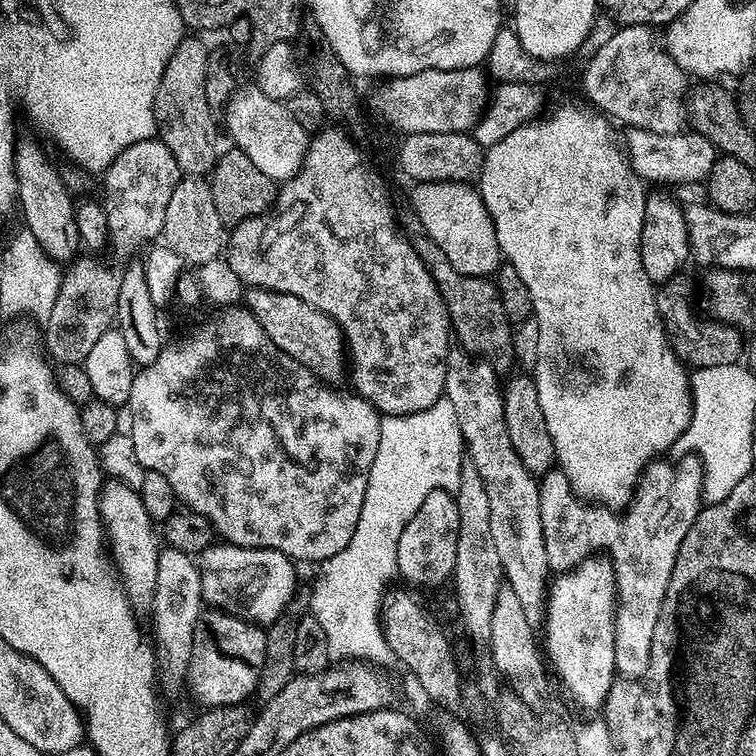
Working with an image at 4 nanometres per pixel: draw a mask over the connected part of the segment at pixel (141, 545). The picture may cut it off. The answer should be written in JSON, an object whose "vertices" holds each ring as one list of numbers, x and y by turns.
{"vertices":[[112,478,103,485,99,501,100,518,107,535,110,537,110,556,114,561,115,567,122,573,125,581,151,581,154,576,152,567,158,562,160,548,158,547,157,533,156,536,152,533,154,521,146,514,146,506,142,506,139,491,135,487,123,484,122,481]]}

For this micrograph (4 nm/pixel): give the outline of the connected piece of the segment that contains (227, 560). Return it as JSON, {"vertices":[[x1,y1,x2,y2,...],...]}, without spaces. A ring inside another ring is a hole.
{"vertices":[[213,542,207,550,200,553,198,563,204,604,221,612,228,612,232,616,240,616,243,620,249,620,251,624,271,626,280,615,286,612,288,608,286,606,296,592,297,565,278,550,240,548,236,544]]}

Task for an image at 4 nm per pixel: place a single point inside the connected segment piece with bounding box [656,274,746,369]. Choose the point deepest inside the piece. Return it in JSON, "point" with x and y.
{"point":[703,343]}

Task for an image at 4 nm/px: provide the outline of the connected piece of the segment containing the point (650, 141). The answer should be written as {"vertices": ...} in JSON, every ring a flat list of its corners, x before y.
{"vertices":[[629,129,626,158,637,177,651,184,692,184,705,181,718,159,718,151,702,135,684,132,660,135,657,132]]}

